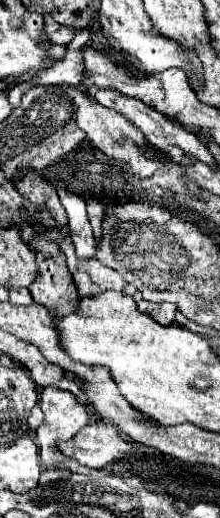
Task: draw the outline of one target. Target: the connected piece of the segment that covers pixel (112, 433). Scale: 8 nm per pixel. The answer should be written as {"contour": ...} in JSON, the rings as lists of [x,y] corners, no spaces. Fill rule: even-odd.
{"contour":[[[106,424],[86,426],[74,438],[58,442],[58,450],[66,458],[74,458],[88,468],[102,468],[112,460],[134,454],[134,448],[120,438],[116,428]]]}

